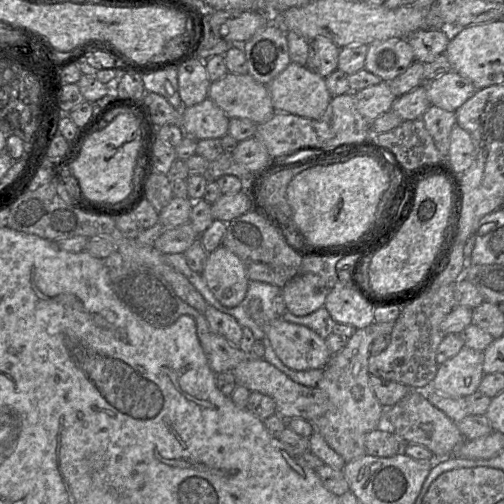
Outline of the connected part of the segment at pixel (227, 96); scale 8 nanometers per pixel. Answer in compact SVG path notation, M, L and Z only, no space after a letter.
M228 72L211 82L208 98L230 119L246 119L257 125L269 120L276 112L267 85L258 82L248 73Z

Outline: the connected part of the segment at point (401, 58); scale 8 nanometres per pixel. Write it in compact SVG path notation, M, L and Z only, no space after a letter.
M391 38L368 46L364 69L390 82L416 61L406 38Z

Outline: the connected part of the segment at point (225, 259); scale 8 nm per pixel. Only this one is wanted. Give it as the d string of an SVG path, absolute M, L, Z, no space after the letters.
M221 245L208 253L201 273L216 299L225 307L239 305L247 293L249 278L242 260Z

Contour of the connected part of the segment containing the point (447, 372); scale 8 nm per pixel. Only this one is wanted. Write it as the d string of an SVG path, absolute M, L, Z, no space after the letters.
M464 345L460 352L438 366L431 389L444 396L466 397L479 388L483 379L484 352Z

